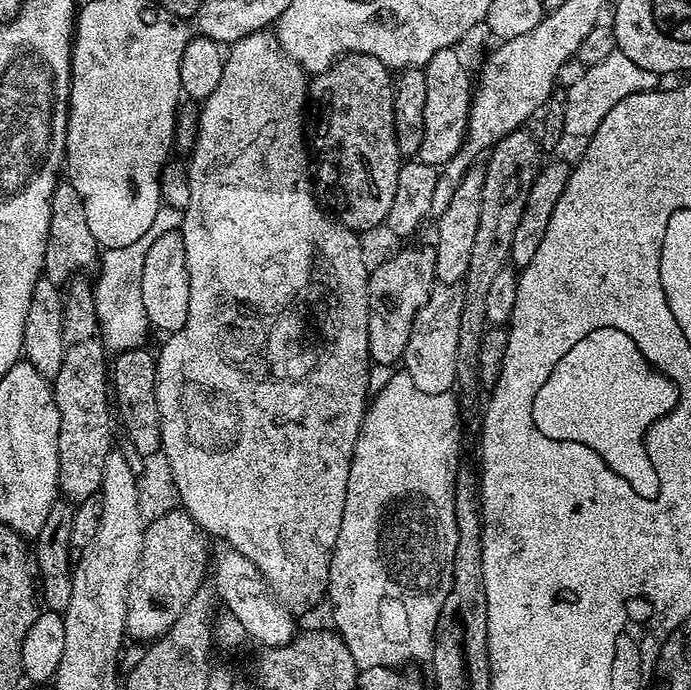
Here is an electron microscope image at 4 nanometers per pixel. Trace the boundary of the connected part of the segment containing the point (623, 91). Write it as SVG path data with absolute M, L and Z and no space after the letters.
M618 50L610 54L603 62L598 62L598 66L590 66L581 71L581 76L573 82L569 88L566 88L566 114L564 115L564 130L570 137L584 136L591 138L602 126L602 118L622 102L622 98L630 98L630 94L639 92L651 92L657 87L657 73L650 70L642 70L626 54Z

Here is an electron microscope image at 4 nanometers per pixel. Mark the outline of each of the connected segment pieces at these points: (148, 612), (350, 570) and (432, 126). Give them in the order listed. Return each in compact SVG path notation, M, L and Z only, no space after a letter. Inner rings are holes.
M177 506L171 512L144 525L142 554L138 554L138 566L130 582L126 598L125 633L136 640L159 640L178 622L182 610L194 598L199 588L205 587L204 575L210 572L209 537L198 527L194 518Z
M403 370L393 371L390 382L382 386L371 397L364 414L364 421L358 434L358 442L354 446L354 454L350 462L350 482L346 482L346 510L342 510L342 530L338 530L338 542L330 558L330 574L328 575L327 599L332 599L332 620L335 631L343 640L351 641L352 636L360 636L359 651L368 657L367 666L386 664L399 665L400 659L410 656L427 657L432 651L436 639L436 623L442 610L442 602L446 602L446 594L450 594L452 585L452 563L454 562L454 546L458 546L458 526L454 518L454 486L456 485L456 469L461 467L460 436L462 428L458 423L456 398L452 392L442 394L425 394L414 386L414 378Z
M455 47L438 50L438 54L430 58L423 70L426 74L426 126L422 130L422 150L418 158L424 164L441 166L450 162L464 144L464 136L468 133L468 112L472 109L474 80L473 77L468 77L470 68L462 64Z

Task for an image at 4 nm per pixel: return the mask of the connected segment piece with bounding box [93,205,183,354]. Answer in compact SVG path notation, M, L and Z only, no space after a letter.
M161 205L154 216L153 225L137 241L127 246L103 249L98 262L100 276L95 279L93 292L95 294L96 309L98 310L100 332L103 334L105 349L113 353L133 350L141 347L145 342L150 325L142 301L140 283L144 254L156 238L174 230L183 220L183 211L174 207Z

